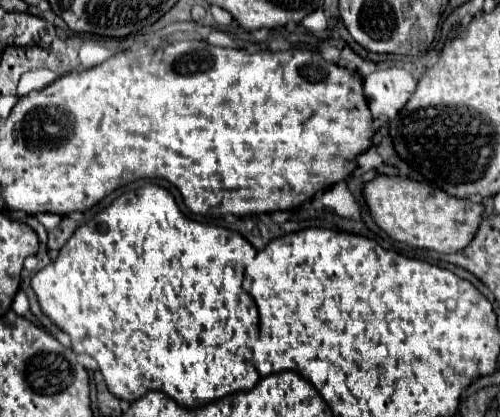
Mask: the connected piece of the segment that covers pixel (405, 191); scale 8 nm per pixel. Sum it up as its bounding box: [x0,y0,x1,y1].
[363,175,483,253]

